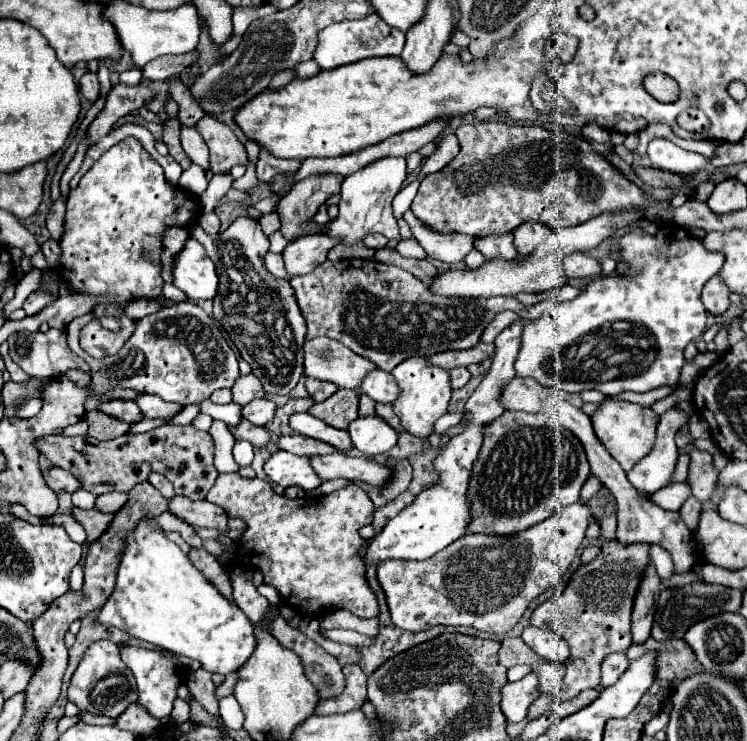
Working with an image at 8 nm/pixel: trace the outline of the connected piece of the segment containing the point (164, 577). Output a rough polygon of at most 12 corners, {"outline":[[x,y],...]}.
{"outline":[[154,515],[128,533],[96,623],[220,675],[254,625]]}

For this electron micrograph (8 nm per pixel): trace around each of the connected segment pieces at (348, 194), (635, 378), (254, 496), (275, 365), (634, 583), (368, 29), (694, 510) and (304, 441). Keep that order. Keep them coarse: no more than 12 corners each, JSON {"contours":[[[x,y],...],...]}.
{"contours":[[[404,157],[344,177],[326,235],[344,245],[372,231],[400,239],[392,199]],[[676,225],[524,325],[516,375],[676,385],[724,255]],[[218,475],[236,545],[296,611],[378,615],[358,485],[288,499]],[[256,217],[192,237],[216,265],[214,319],[266,395],[304,373],[306,323],[262,257]],[[604,539],[532,625],[570,645],[558,691],[528,719],[600,683],[632,643],[648,543]],[[372,13],[318,31],[312,59],[334,69],[400,55],[404,33]],[[694,495],[684,501],[680,515],[690,529],[700,519],[700,501]],[[284,435],[278,447],[296,455],[326,455],[336,447],[302,437]]]}

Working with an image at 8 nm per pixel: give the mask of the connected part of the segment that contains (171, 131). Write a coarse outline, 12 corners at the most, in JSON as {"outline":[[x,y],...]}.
{"outline":[[180,121],[164,123],[162,141],[170,155],[188,169],[192,161],[180,145]]}

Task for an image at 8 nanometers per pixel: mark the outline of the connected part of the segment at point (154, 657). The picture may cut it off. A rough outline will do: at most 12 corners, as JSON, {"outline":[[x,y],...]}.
{"outline":[[122,647],[138,681],[138,703],[168,717],[184,681],[176,659]]}

